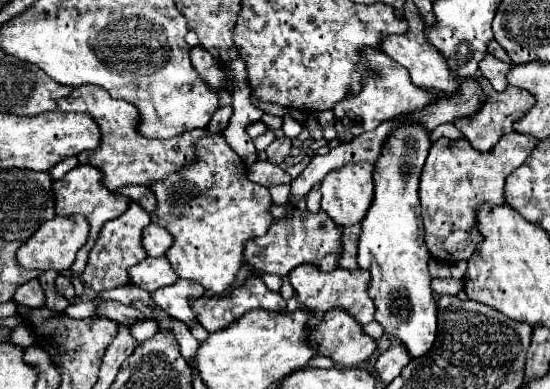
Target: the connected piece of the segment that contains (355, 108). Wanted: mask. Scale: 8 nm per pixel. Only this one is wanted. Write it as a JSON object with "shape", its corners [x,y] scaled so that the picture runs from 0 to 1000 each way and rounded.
{"shape":[[[664,121],[660,126],[660,147],[667,152],[667,162],[671,162],[675,177],[689,183],[689,198],[667,198],[667,208],[660,208],[656,239],[645,244],[645,249],[638,249],[638,254],[627,254],[613,275],[613,285],[635,285],[635,290],[642,290],[642,301],[653,306],[653,321],[660,326],[660,337],[678,337],[700,306],[718,306],[718,301],[740,296],[747,285],[769,280],[769,275],[776,275],[776,270],[784,270],[784,265],[795,260],[791,239],[755,224],[751,208],[747,208],[747,198],[744,198],[744,188],[733,183],[733,172],[725,172],[725,162],[718,162],[700,136]]]}

